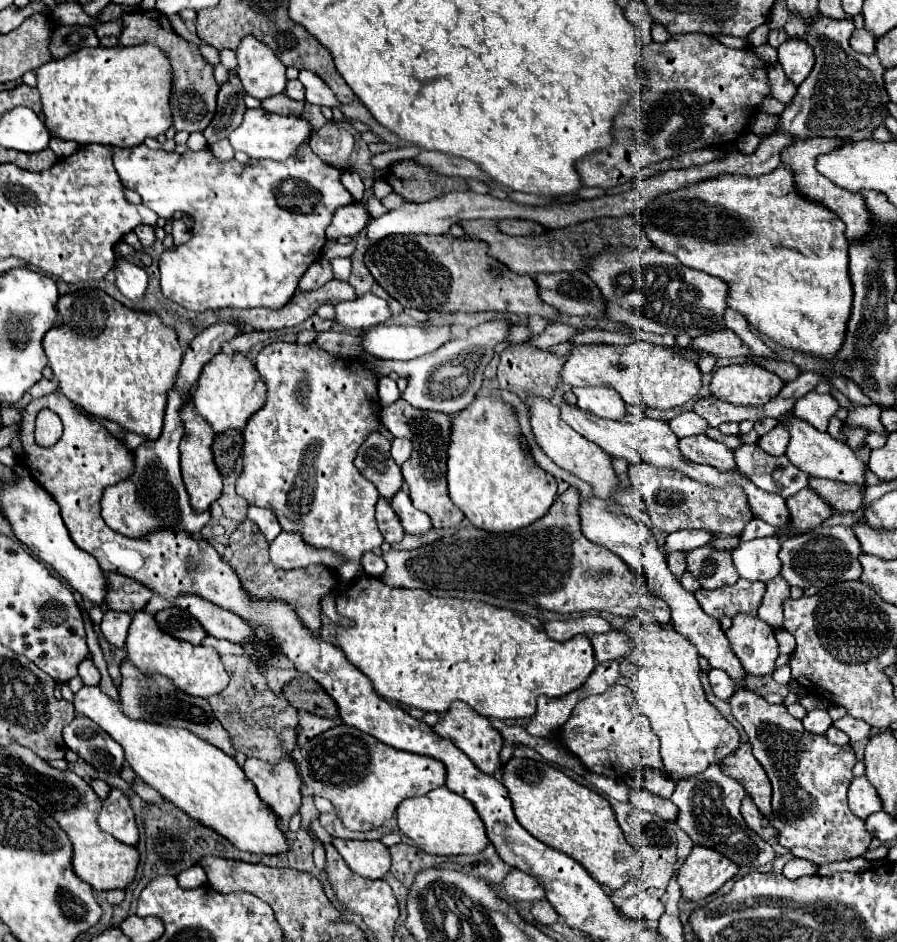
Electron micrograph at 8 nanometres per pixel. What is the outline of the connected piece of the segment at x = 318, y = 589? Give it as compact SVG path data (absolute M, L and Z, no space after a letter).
M244 520L234 530L234 534L230 534L228 546L232 550L230 566L238 574L242 588L248 592L250 598L288 602L294 608L296 616L302 620L302 624L310 632L318 632L318 628L320 628L320 598L324 594L330 594L330 590L336 586L336 576L326 566L316 564L316 566L306 566L300 570L276 570L276 568L272 568L272 564L268 562L268 542L264 540L260 530L250 520Z

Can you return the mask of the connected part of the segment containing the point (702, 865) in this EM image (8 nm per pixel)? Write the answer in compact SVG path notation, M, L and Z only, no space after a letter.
M694 846L678 868L678 884L686 902L700 902L738 874L738 866L716 850Z

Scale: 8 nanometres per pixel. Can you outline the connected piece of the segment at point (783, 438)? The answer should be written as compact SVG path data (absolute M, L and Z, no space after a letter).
M782 426L774 428L772 432L768 432L766 436L762 436L758 440L760 448L772 456L782 456L786 452L786 446L788 446L788 440L790 440L790 435Z

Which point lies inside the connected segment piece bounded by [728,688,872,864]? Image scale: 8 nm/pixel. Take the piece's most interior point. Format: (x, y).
(810, 777)

